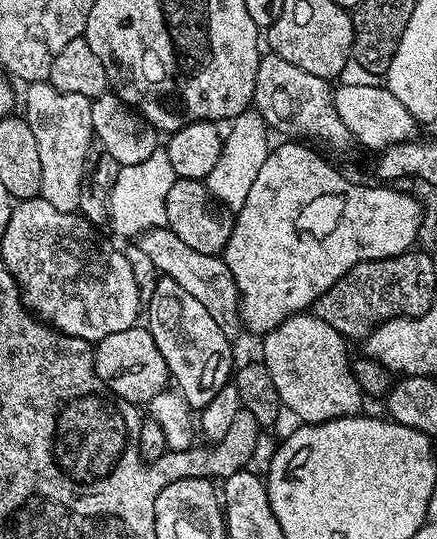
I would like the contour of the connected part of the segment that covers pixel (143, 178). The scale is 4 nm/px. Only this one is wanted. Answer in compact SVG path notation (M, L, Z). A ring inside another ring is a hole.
M164 147L151 151L151 156L143 159L143 163L120 166L109 196L108 224L113 225L115 232L129 237L125 239L136 238L149 229L167 226L167 191L171 191L171 183L177 179Z

